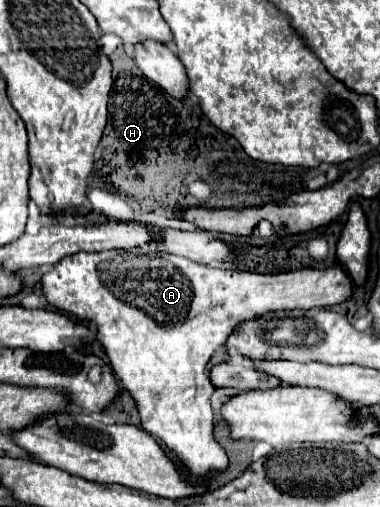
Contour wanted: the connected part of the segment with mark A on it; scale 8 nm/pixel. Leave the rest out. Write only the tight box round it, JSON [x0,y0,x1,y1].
[43,249,353,479]

